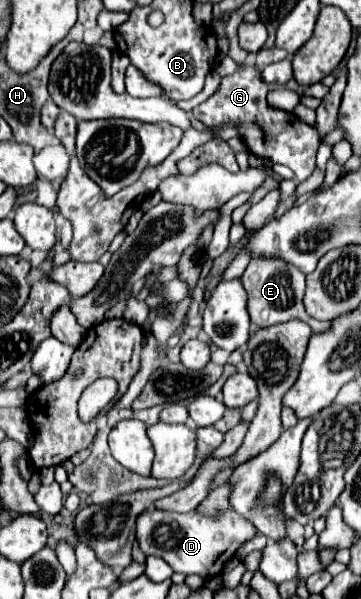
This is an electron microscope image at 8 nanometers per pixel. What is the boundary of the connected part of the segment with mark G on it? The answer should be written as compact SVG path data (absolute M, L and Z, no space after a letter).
M240 65L232 75L224 77L218 91L204 103L192 109L192 115L210 127L226 125L240 131L240 139L248 145L250 153L290 167L298 181L308 179L316 169L316 153L320 147L320 135L314 127L300 121L294 113L286 113L268 105L266 101L268 85L260 77L258 67Z

